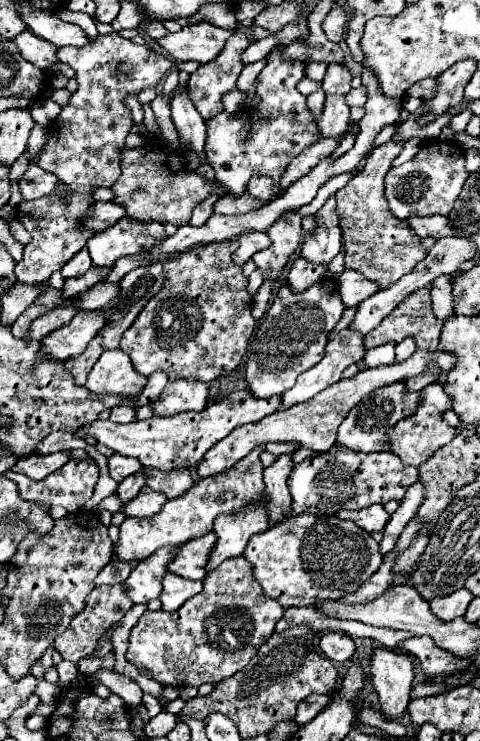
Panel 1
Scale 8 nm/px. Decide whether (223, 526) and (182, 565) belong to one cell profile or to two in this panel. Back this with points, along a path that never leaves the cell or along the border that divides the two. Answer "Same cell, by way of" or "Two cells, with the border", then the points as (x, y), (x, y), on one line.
Two cells, with the border (207, 572), (208, 561), (210, 560), (212, 551), (214, 550), (214, 547), (217, 543), (217, 535), (213, 532)

